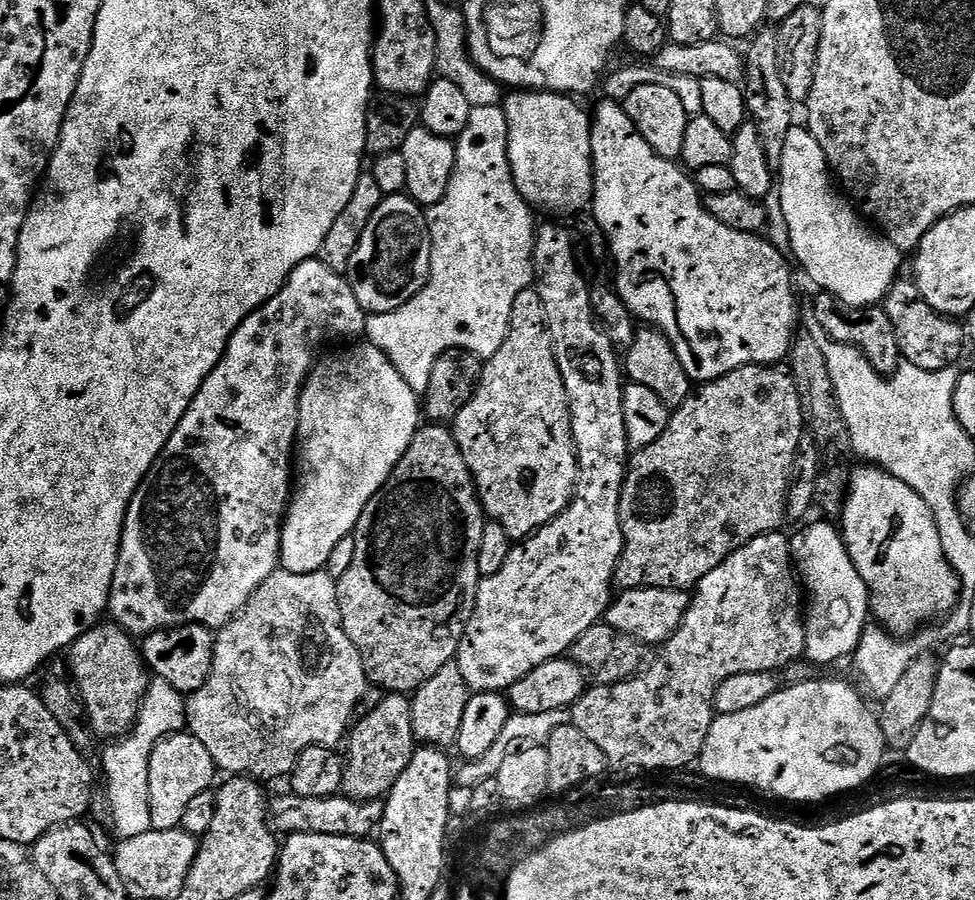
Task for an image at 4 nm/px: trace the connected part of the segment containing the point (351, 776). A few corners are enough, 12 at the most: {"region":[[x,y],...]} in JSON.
{"region":[[388,694],[346,736],[343,795],[379,800],[418,747],[412,701]]}

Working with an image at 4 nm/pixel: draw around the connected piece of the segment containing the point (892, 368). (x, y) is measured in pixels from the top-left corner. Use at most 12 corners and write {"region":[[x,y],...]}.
{"region":[[815,293],[815,327],[854,346],[883,376],[900,369],[883,307],[851,308]]}

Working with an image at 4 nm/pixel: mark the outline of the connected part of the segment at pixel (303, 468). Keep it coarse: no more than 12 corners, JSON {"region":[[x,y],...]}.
{"region":[[378,346],[300,395],[285,572],[327,565],[422,424]]}

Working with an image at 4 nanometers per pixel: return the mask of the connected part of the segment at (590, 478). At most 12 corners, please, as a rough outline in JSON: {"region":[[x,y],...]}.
{"region":[[577,237],[532,261],[580,461],[565,512],[481,579],[454,661],[507,693],[614,599],[621,357]]}

